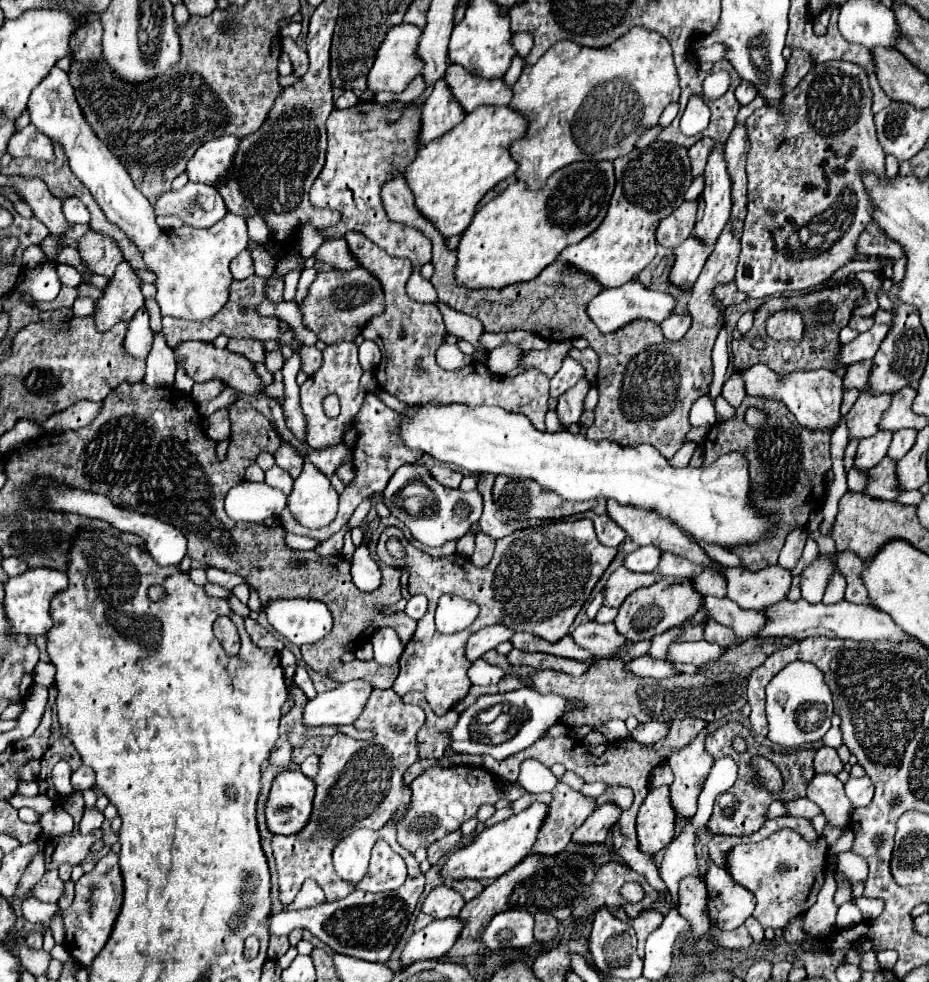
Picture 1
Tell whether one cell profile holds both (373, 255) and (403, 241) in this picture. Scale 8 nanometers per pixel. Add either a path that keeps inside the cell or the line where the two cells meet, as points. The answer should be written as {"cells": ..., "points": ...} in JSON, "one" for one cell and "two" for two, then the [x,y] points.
{"cells":"two","points":[[344,236],[348,231],[360,232],[372,243],[387,251],[388,255],[409,259],[413,265],[413,273],[407,282],[407,292],[412,298]]}

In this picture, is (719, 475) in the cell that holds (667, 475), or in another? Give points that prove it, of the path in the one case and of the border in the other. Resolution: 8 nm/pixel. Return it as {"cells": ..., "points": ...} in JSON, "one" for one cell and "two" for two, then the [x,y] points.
{"cells":"one","points":[[709,486],[721,479]]}

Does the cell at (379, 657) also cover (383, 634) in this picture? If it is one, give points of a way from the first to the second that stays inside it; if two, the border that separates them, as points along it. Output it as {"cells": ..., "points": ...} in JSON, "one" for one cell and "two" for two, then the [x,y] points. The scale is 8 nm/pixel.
{"cells":"one","points":[[387,644]]}

